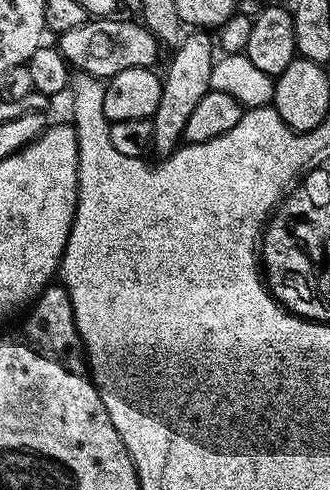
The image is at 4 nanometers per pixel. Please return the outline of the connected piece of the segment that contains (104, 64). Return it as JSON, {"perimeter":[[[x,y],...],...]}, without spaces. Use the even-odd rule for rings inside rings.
{"perimeter":[[[97,17],[89,19],[77,29],[59,33],[56,47],[66,58],[69,67],[82,71],[93,79],[109,80],[122,70],[152,68],[156,66],[158,54],[162,51],[158,40],[150,34],[143,23],[120,20],[117,17]]]}

